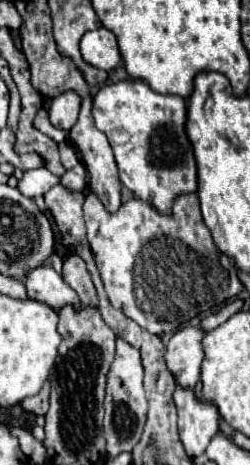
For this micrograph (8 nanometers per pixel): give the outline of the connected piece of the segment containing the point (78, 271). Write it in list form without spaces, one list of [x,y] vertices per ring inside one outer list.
[[[65,258],[64,268],[62,268],[62,278],[66,280],[66,284],[76,290],[76,294],[80,296],[84,306],[96,306],[98,304],[98,296],[94,290],[94,284],[86,264],[81,258]]]

